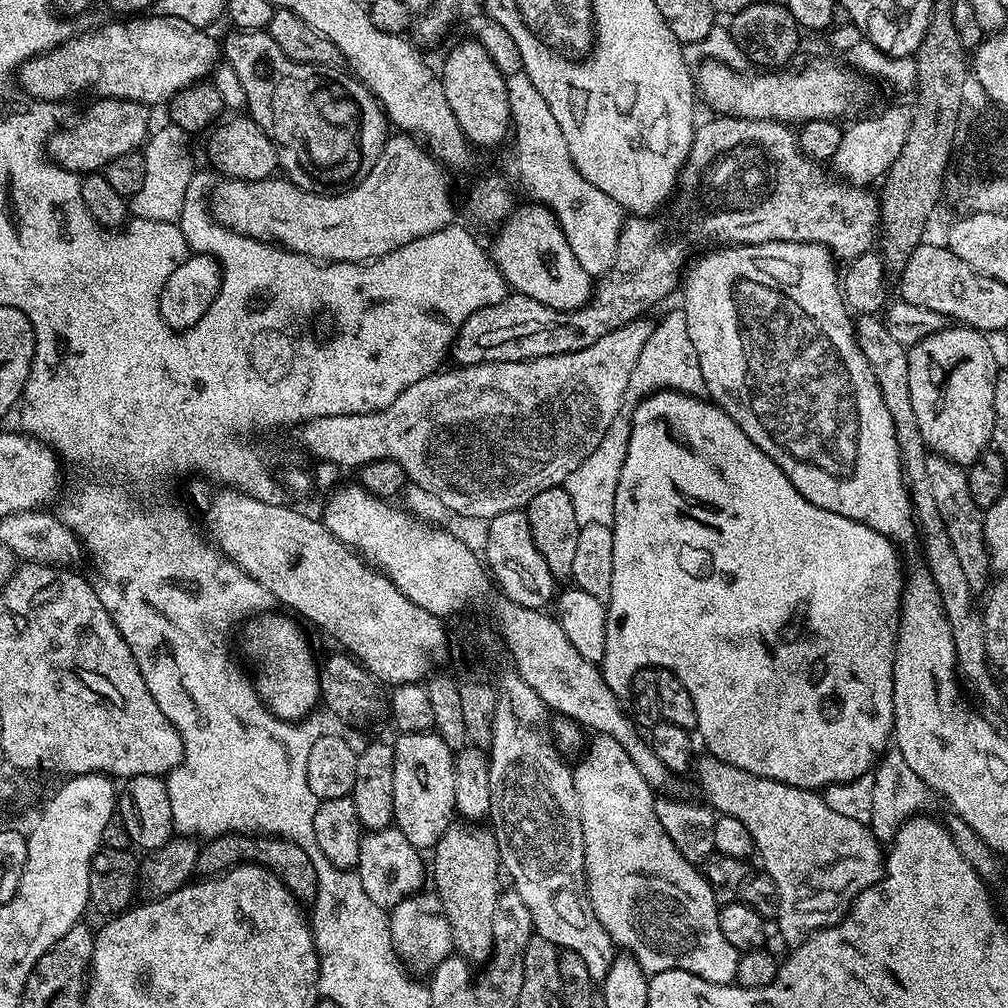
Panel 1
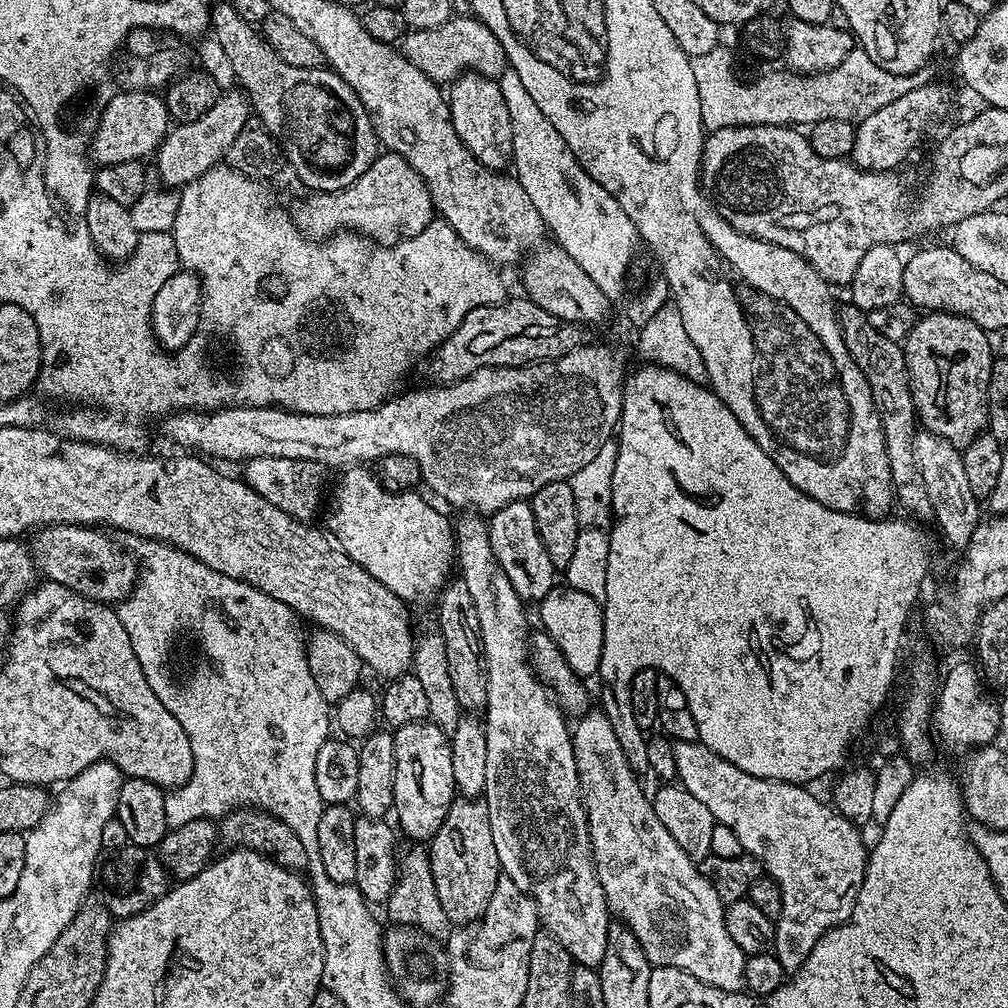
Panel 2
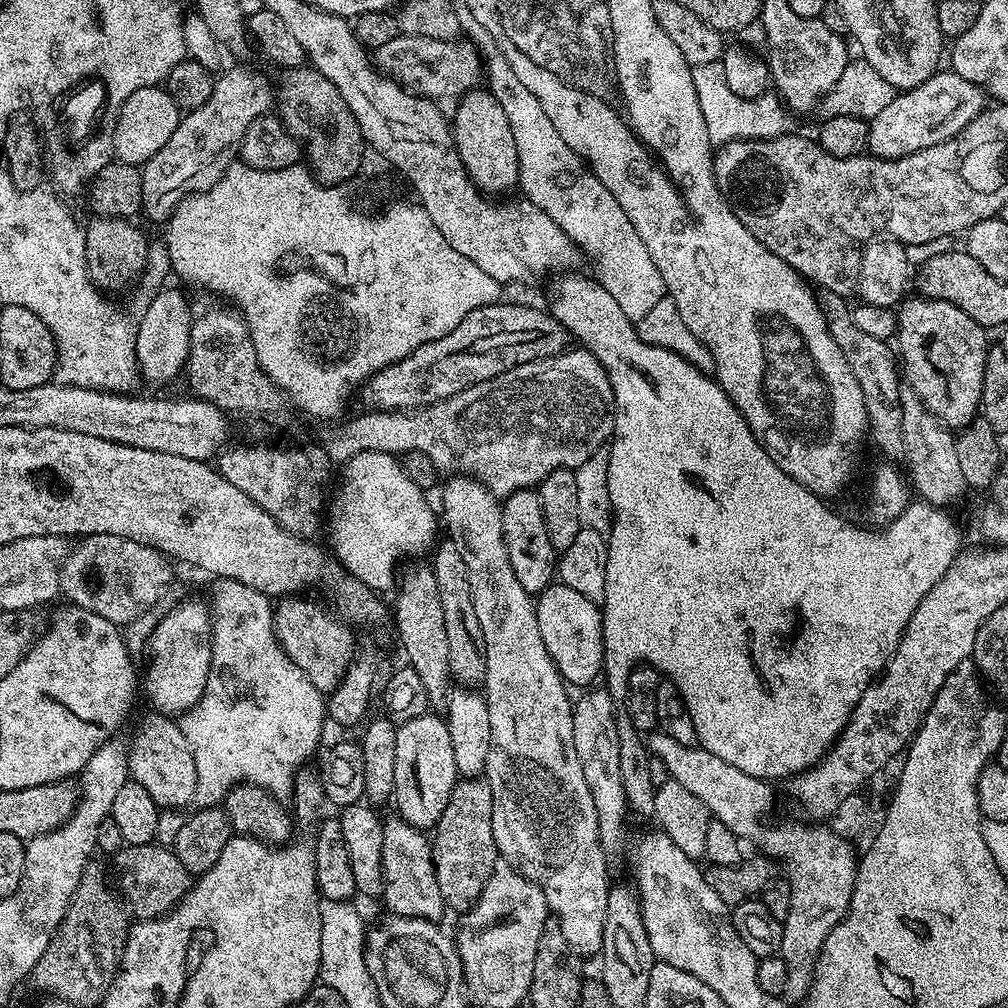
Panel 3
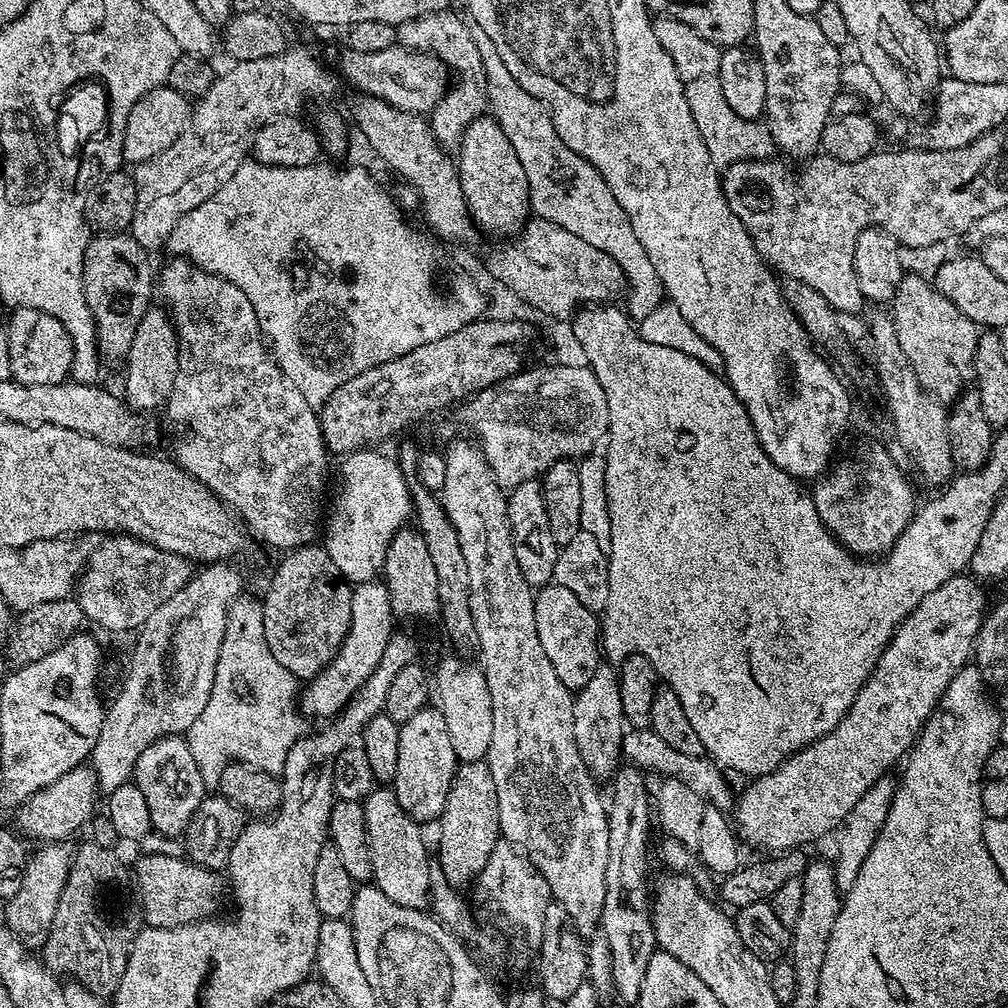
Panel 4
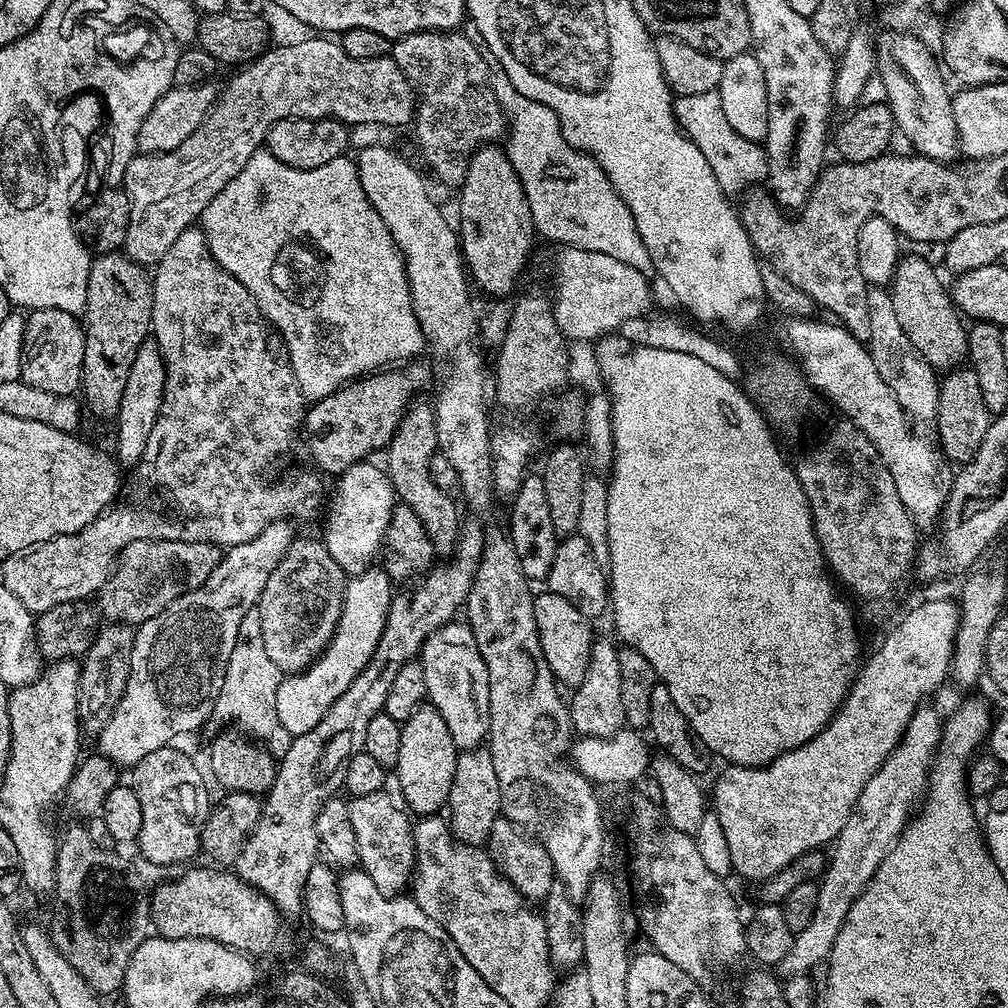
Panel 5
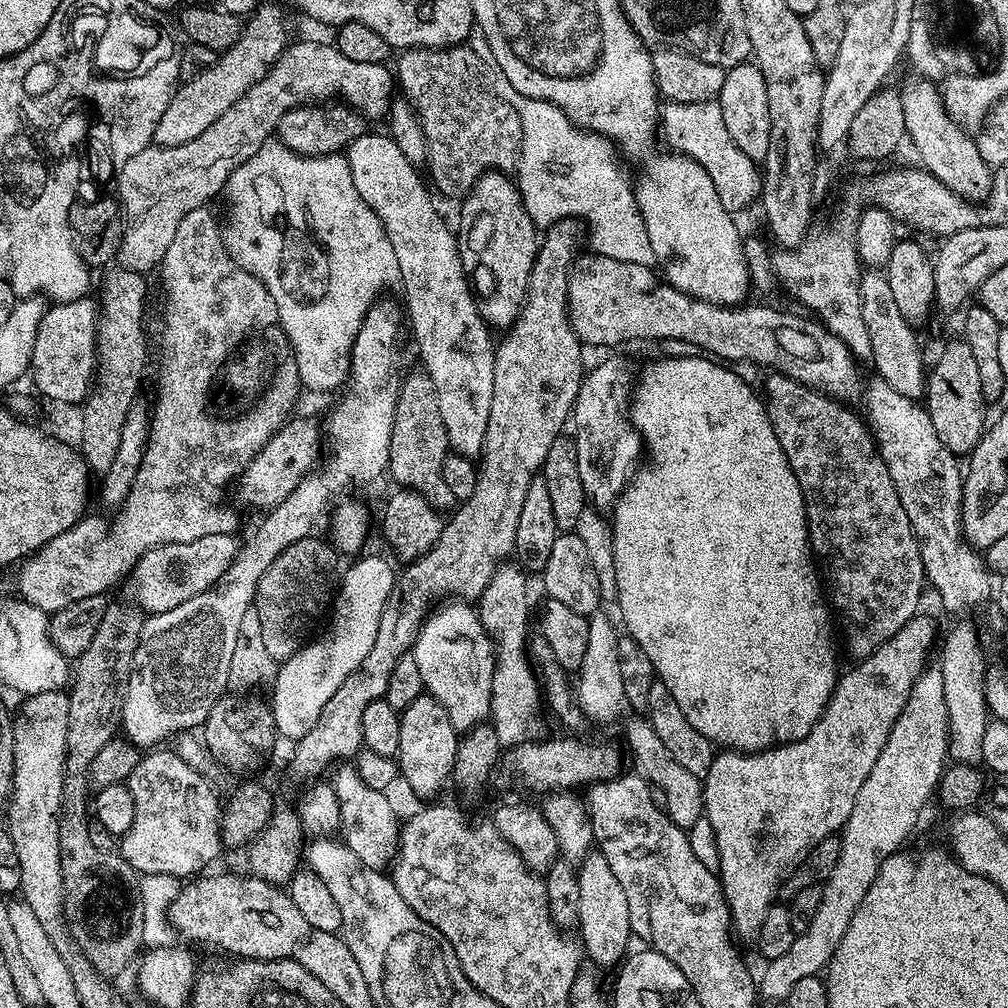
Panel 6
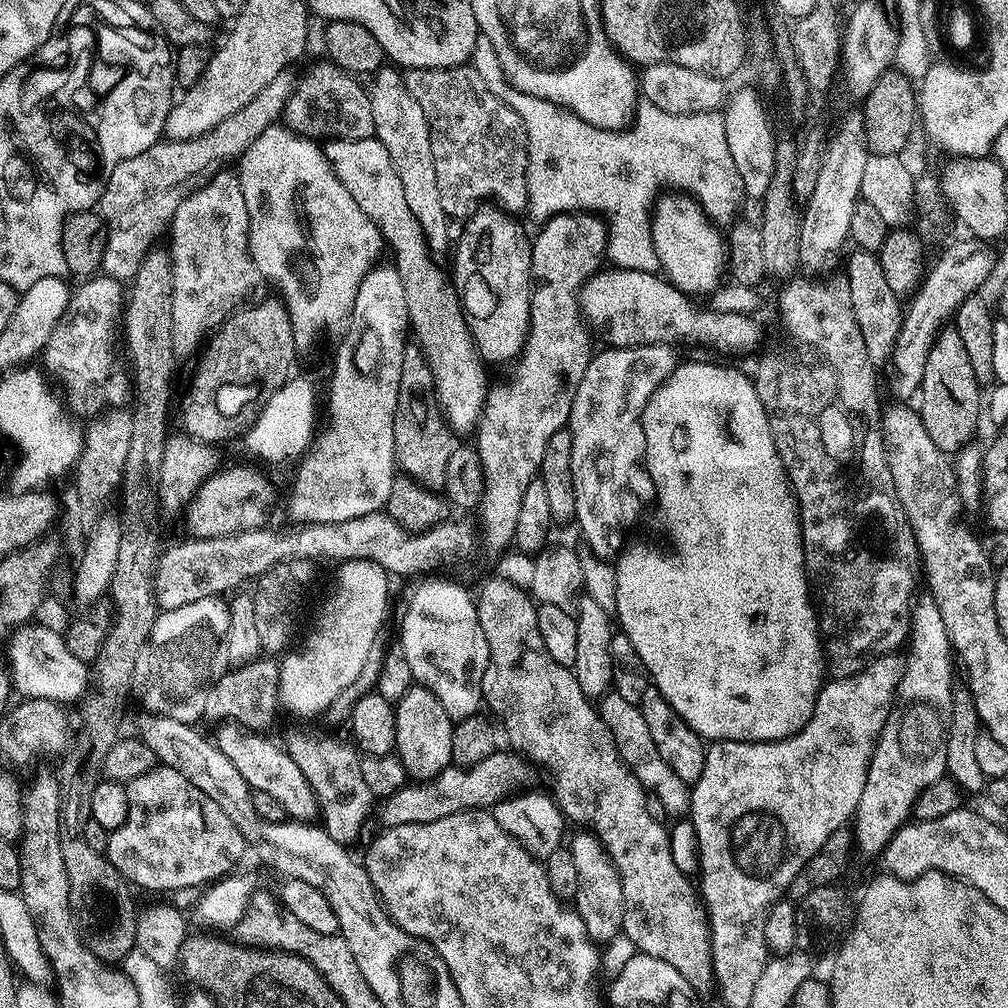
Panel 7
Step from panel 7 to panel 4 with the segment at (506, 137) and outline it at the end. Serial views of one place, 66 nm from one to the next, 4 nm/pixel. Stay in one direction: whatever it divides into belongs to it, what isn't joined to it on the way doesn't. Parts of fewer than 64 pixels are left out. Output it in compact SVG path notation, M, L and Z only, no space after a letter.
M452 10L431 12L417 20L397 24L396 44L409 48L412 52L428 52L431 56L438 57L454 77L448 91L433 106L430 123L437 142L445 149L455 149L464 137L466 126L470 126L470 122L474 122L479 116L485 115L488 108L486 70L482 70L482 54L478 54L474 38L470 38L470 30L466 30L464 20L456 17Z

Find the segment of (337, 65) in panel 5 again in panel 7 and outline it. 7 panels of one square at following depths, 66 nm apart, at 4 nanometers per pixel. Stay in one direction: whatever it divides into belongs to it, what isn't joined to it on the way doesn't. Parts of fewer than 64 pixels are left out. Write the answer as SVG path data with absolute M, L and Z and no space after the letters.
M284 71L266 86L252 99L238 110L238 114L230 114L214 130L202 134L198 138L189 140L169 140L156 143L148 150L137 154L134 158L128 158L126 161L120 161L114 168L107 173L104 182L104 193L100 200L98 212L106 221L106 246L104 252L104 261L102 265L103 275L110 276L121 282L130 282L138 274L138 268L142 266L148 252L157 247L160 235L167 233L170 228L172 215L182 206L184 199L192 192L203 187L208 183L217 172L227 169L228 164L244 155L244 151L251 146L272 124L277 123L283 117L284 107L294 91L294 79L292 80L291 71Z

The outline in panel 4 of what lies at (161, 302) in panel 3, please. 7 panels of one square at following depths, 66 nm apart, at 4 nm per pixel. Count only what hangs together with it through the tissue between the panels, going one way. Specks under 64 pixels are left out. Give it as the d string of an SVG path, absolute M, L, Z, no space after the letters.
M152 306L137 326L134 340L123 361L124 392L123 399L129 408L137 412L155 413L155 408L163 409L170 398L170 390L174 390L174 378L178 374L178 358L180 357L180 337L172 324L172 317L163 307Z

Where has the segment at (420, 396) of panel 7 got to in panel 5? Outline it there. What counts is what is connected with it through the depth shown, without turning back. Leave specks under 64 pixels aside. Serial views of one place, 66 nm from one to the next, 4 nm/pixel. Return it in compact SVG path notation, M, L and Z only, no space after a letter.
M416 402L404 413L402 422L396 427L392 441L388 443L386 455L388 464L386 471L392 489L396 491L396 499L401 504L409 504L418 514L422 526L430 534L430 542L434 546L437 557L448 558L455 553L456 543L460 541L462 519L460 508L456 505L453 493L447 488L438 486L430 474L430 462L438 455L436 441L436 409L431 403Z

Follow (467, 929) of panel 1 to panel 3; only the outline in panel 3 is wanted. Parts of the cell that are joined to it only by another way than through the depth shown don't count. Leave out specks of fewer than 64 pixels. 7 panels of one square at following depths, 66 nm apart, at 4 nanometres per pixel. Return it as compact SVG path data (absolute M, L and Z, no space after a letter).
M457 779L446 802L446 810L442 810L442 818L436 823L431 842L434 874L438 878L438 890L442 890L444 907L463 914L478 902L498 863L492 829L492 799L487 780Z

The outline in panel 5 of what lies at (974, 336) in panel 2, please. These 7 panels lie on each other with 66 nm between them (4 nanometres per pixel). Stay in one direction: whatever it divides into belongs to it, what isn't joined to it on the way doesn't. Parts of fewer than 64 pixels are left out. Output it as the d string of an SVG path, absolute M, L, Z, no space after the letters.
M901 255L900 261L896 263L896 272L892 275L890 291L894 298L894 315L898 317L898 322L902 325L902 331L906 333L906 338L922 354L926 363L935 370L951 370L961 367L965 363L968 354L968 328L962 319L961 313L955 304L946 284L940 281L938 273L932 269L932 264L928 260L923 260L920 256Z

